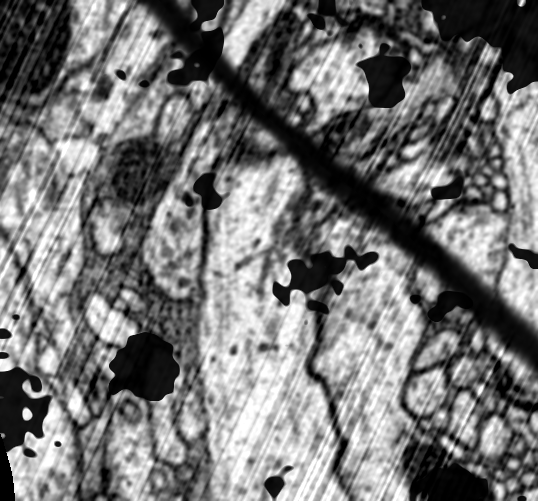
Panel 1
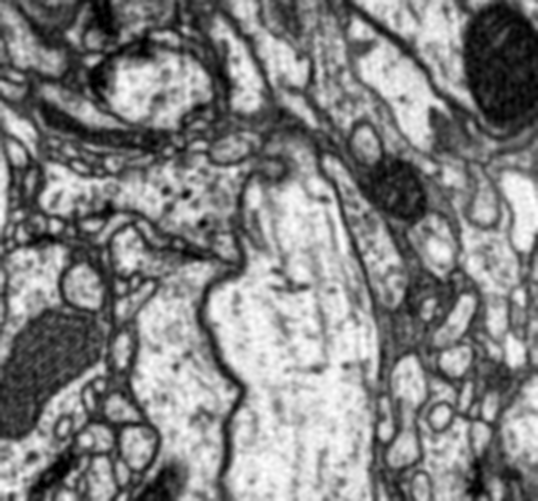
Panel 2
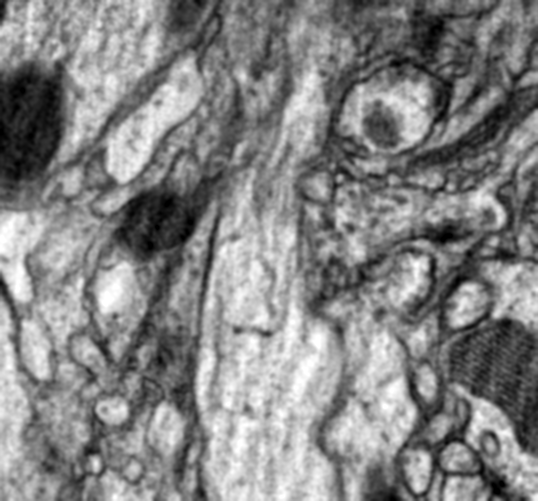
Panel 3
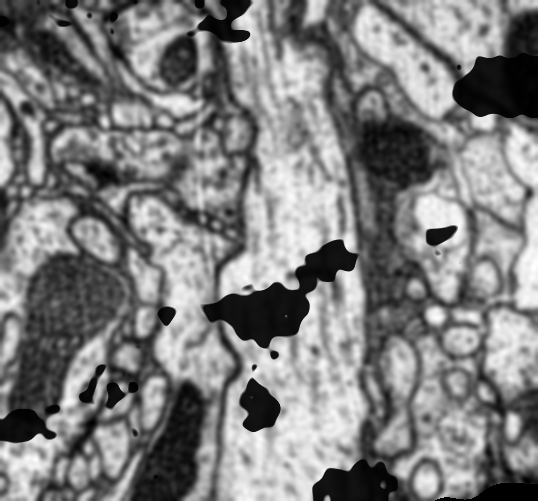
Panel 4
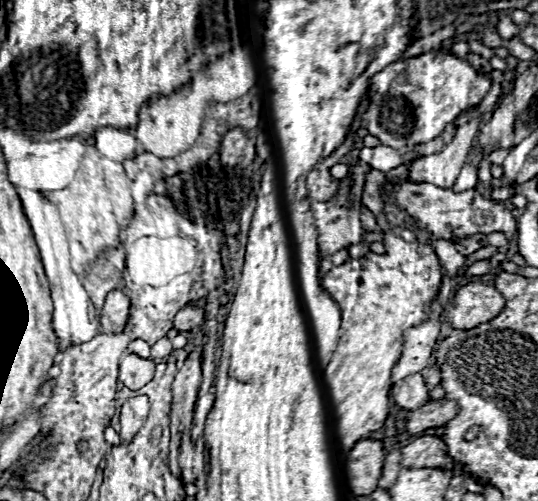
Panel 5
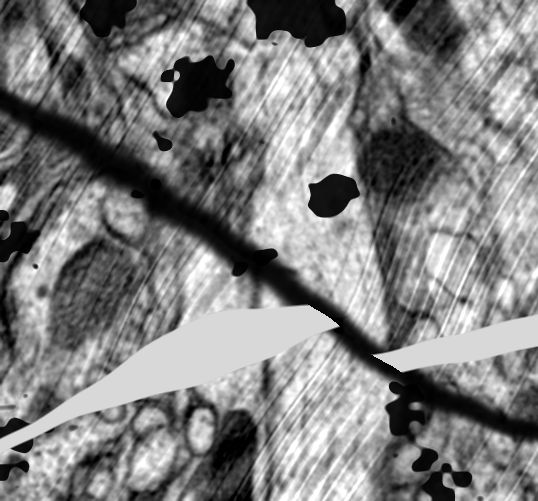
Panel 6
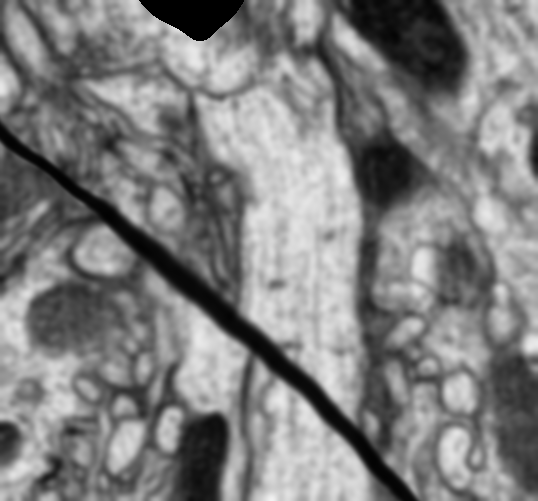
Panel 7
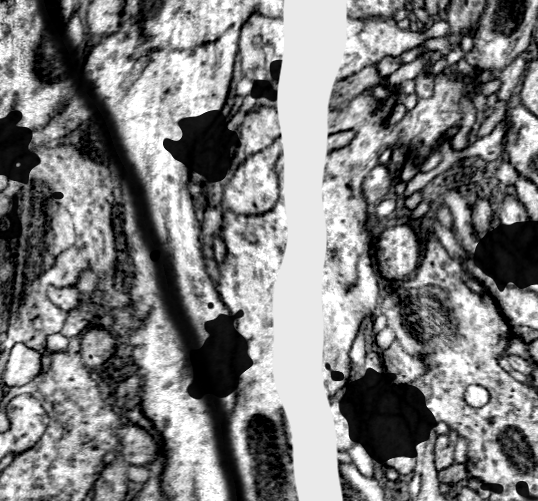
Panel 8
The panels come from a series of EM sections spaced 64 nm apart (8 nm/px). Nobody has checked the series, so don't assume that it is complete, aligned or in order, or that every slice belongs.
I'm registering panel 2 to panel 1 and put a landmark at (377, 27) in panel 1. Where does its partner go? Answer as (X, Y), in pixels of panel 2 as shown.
(129, 57)

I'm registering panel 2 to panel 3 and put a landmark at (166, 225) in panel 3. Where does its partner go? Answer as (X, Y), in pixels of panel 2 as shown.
(381, 186)

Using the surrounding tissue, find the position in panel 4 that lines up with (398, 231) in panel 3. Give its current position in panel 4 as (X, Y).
(158, 178)

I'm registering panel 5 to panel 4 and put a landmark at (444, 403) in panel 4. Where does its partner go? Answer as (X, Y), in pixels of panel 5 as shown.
(140, 430)

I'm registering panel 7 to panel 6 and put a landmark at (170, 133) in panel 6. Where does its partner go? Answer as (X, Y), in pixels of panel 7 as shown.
(150, 152)

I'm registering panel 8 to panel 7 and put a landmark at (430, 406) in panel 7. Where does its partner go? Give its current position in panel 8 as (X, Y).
(51, 378)

